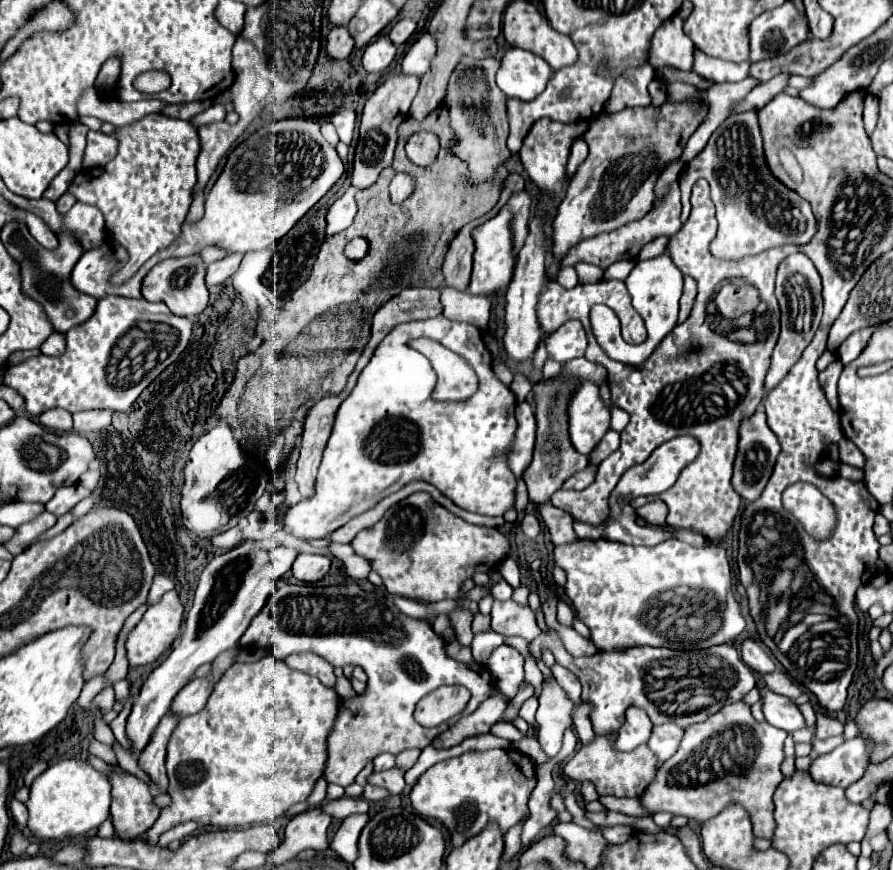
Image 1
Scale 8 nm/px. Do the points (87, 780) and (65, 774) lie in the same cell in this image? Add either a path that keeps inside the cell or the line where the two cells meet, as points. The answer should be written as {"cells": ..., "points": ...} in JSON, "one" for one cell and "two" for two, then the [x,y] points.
{"cells":"one","points":[[76,779]]}

